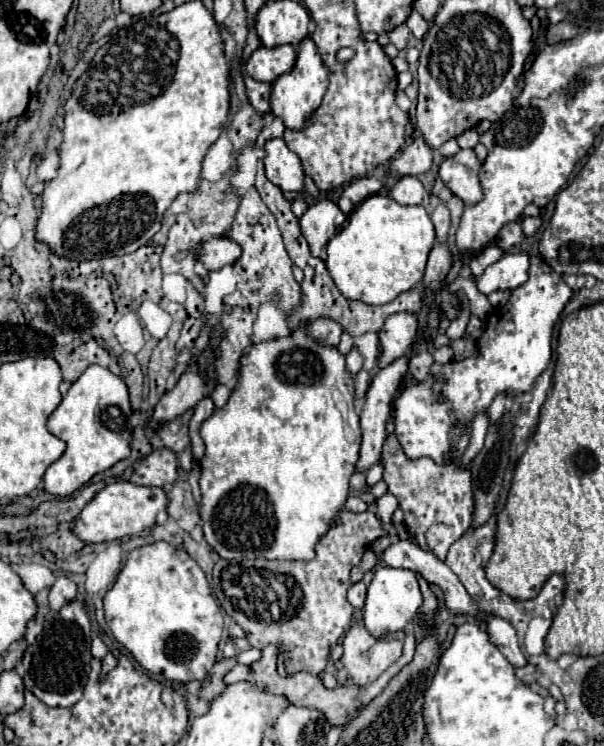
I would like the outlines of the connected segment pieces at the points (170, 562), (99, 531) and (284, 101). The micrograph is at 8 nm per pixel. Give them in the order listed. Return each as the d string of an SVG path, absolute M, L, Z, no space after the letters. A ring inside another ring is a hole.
M163 540L131 550L113 588L107 590L107 594L103 596L103 606L105 620L115 640L121 642L133 654L133 658L153 674L159 674L179 684L185 684L189 680L201 682L205 680L211 666L217 662L217 646L223 632L221 608L211 594L203 570L189 556L187 550L173 548Z
M111 482L101 488L73 520L71 532L83 542L111 542L123 536L145 536L155 524L157 512L167 508L167 494L161 488L145 488L131 482Z
M305 36L305 40L301 40L301 44L297 44L297 60L291 72L281 74L275 82L273 82L273 92L271 92L271 114L279 116L287 128L299 130L303 126L309 124L309 116L321 106L321 100L327 92L327 84L329 84L329 70L325 68L319 50L315 46L315 42L311 40L311 36Z

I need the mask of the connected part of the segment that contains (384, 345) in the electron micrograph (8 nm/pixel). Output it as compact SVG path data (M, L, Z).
M401 312L393 314L385 320L385 326L379 332L379 342L381 342L381 354L377 368L389 366L393 360L405 356L415 340L417 332L417 318L415 314Z

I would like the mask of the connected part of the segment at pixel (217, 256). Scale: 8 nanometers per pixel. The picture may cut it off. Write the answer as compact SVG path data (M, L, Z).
M225 236L211 238L205 244L199 244L199 250L197 250L197 260L203 262L207 270L219 270L225 264L233 264L239 256L241 256L239 244L235 244Z

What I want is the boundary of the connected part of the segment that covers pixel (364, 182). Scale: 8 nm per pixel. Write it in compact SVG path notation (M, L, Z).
M365 176L365 178L357 178L353 180L351 184L347 184L337 200L339 208L349 214L359 202L363 202L367 196L373 196L377 192L381 192L383 184L377 180L377 178L371 178L371 176Z

